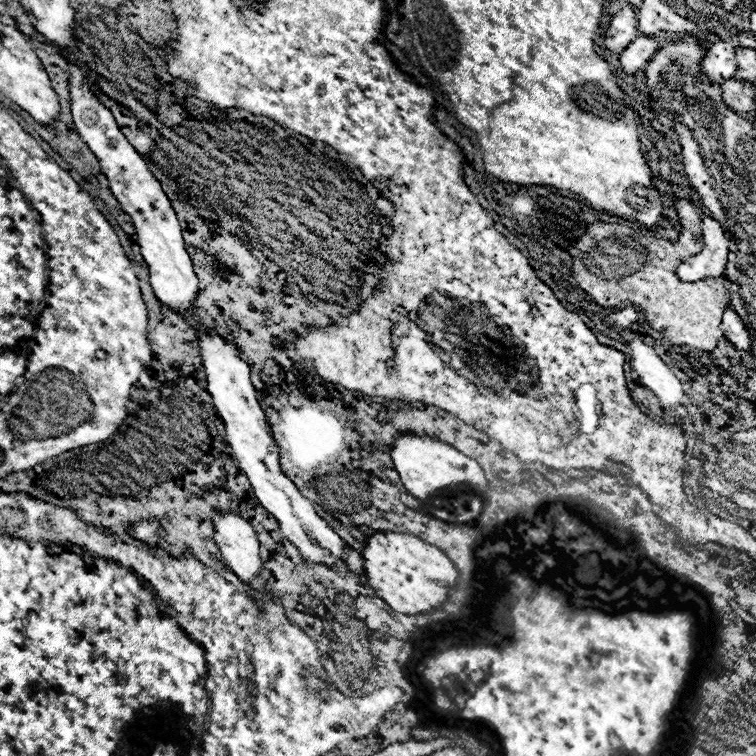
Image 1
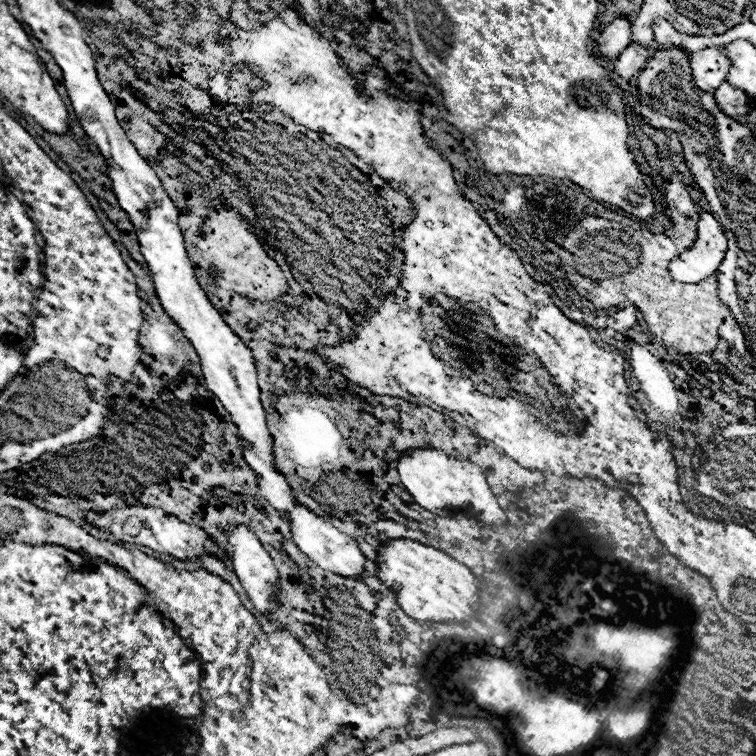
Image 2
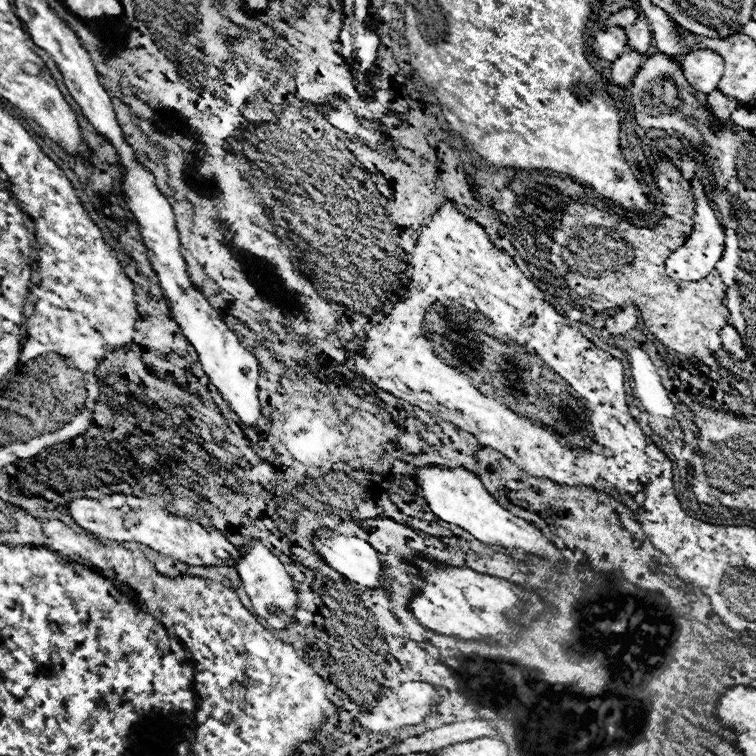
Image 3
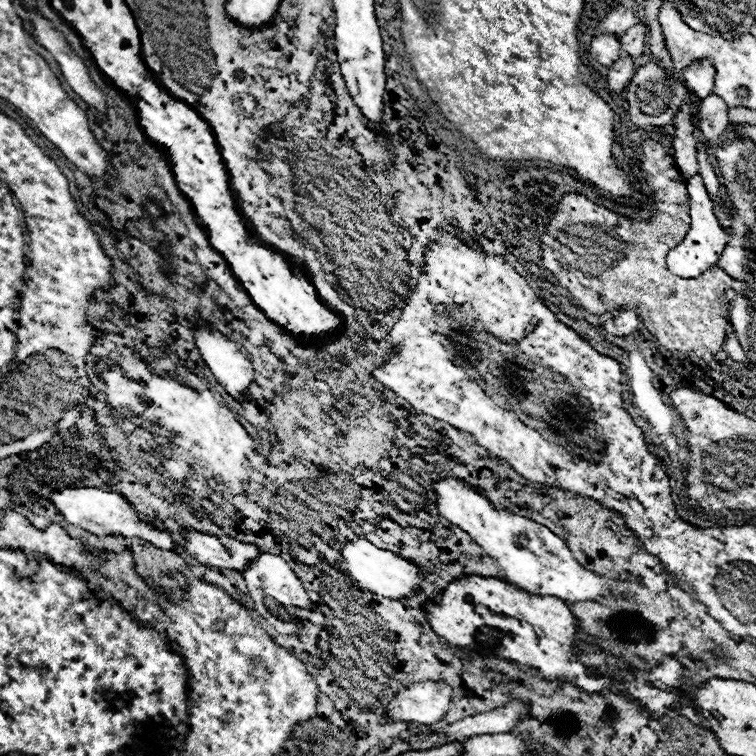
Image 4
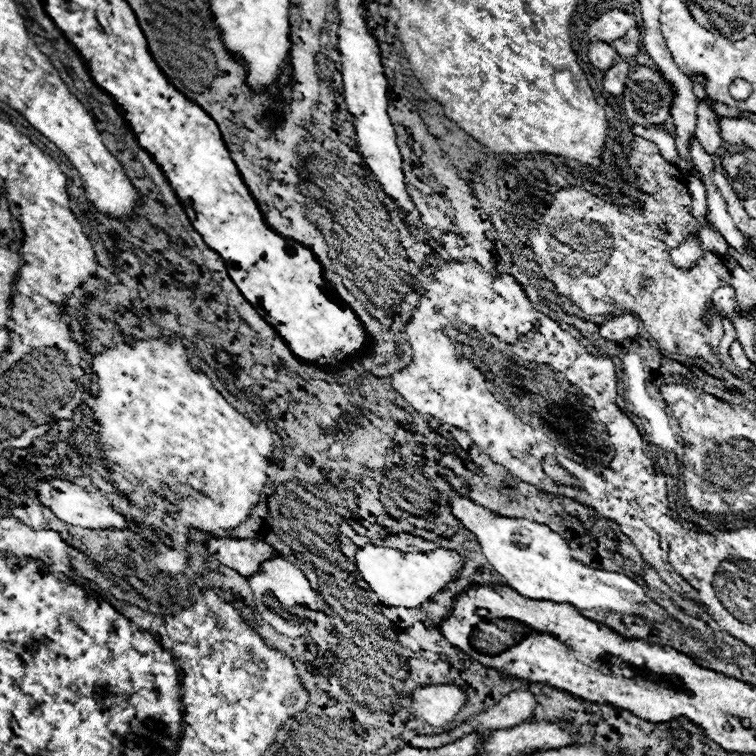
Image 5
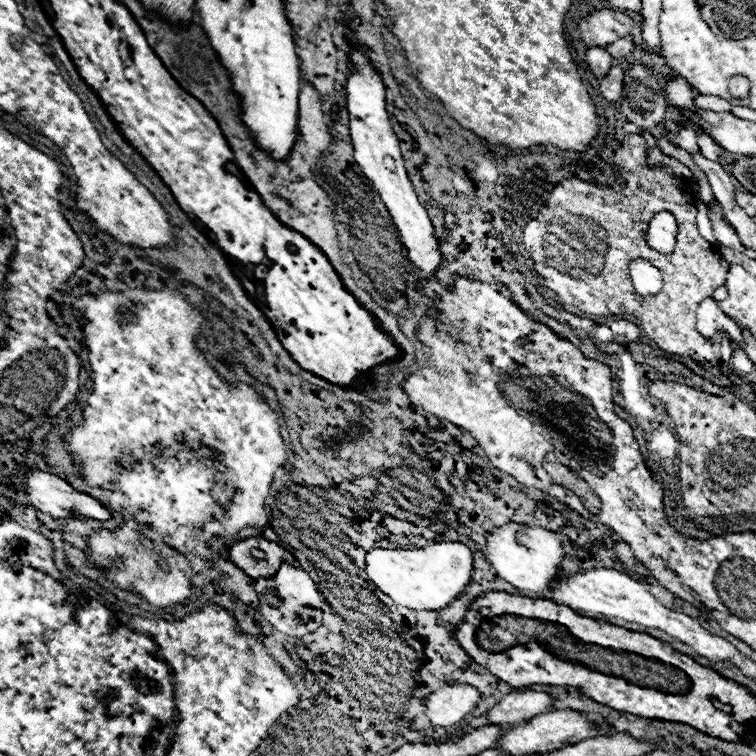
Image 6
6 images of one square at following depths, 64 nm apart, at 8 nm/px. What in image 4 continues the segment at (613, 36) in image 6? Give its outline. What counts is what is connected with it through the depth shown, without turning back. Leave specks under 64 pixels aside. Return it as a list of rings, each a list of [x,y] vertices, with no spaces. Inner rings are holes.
[[[614,8],[596,28],[594,28],[594,36],[602,36],[602,34],[612,34],[612,36],[622,36],[628,28],[636,26],[640,22],[640,18],[624,8]]]

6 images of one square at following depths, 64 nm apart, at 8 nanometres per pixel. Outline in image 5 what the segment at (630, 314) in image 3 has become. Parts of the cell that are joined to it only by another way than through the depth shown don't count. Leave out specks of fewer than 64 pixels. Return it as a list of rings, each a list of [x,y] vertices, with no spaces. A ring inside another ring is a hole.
[[[624,314],[624,316],[618,316],[618,318],[612,318],[612,320],[604,322],[598,328],[598,334],[604,340],[622,342],[624,338],[634,338],[638,334],[638,322],[632,314]]]

